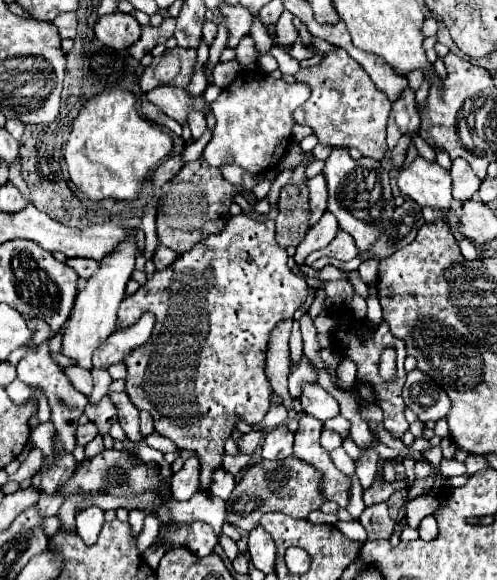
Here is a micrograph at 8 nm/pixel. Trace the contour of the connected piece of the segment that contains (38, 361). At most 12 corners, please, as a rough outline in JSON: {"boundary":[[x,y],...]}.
{"boundary":[[49,338],[17,366],[39,386],[57,428],[55,446],[73,452],[87,396],[51,358]]}

